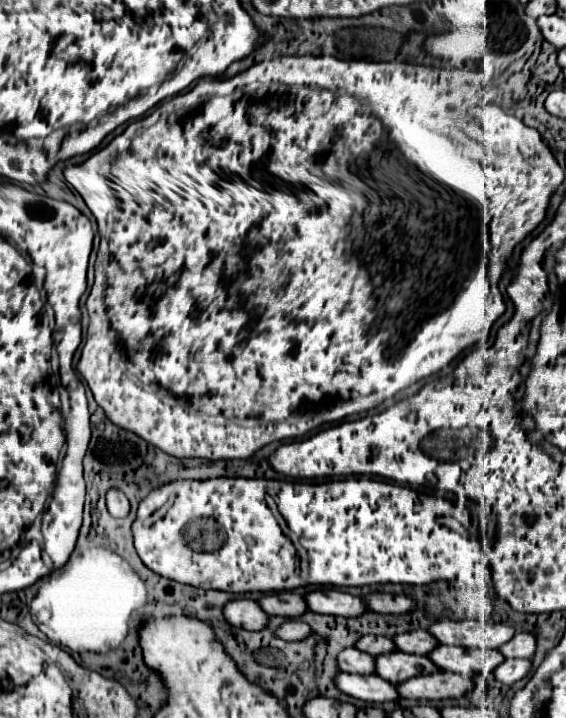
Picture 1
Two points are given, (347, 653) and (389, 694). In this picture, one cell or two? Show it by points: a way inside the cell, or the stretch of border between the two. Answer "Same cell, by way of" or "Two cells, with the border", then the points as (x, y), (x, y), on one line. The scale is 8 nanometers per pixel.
Two cells, with the border (339, 671), (347, 672), (350, 674), (363, 675), (375, 673)

